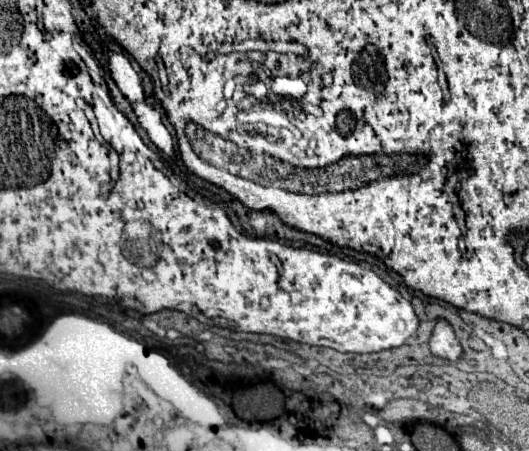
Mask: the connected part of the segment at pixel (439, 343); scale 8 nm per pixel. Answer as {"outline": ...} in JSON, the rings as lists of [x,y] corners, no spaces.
{"outline":[[[438,320],[436,324],[436,334],[434,334],[434,356],[456,362],[462,354],[462,346],[458,344],[454,330],[448,322]]]}

